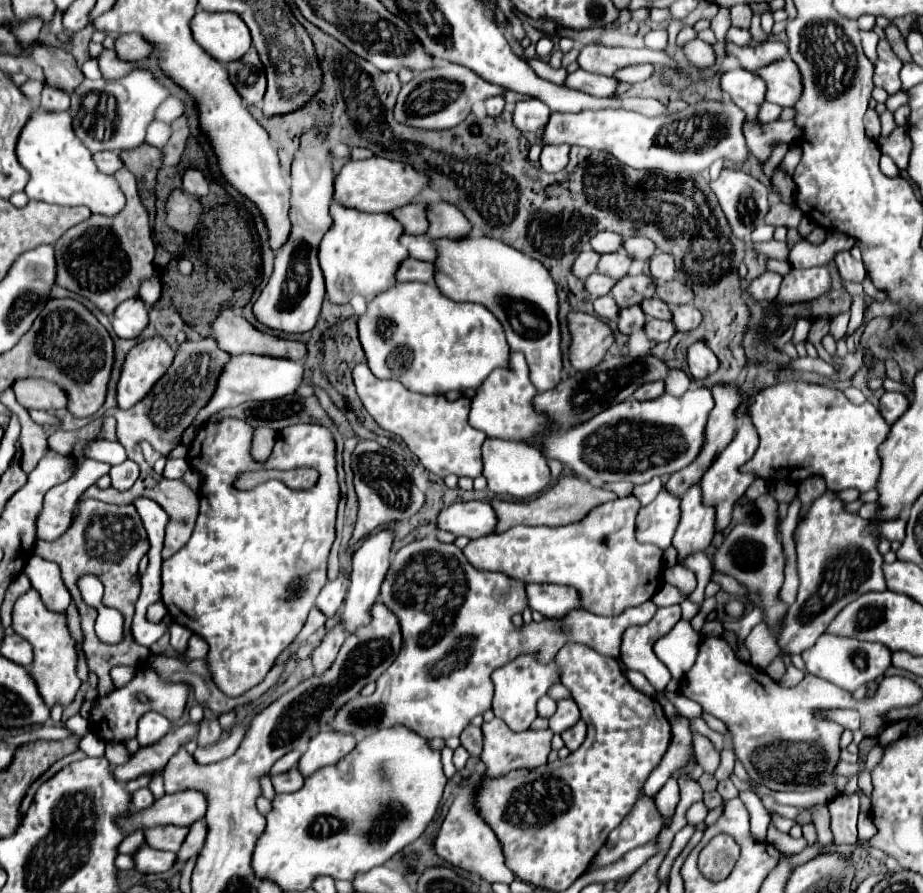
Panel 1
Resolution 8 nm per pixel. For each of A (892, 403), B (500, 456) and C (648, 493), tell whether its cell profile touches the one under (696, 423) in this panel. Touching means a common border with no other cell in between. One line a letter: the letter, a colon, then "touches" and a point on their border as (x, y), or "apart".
A: apart
B: touches (542, 453)
C: touches (655, 476)

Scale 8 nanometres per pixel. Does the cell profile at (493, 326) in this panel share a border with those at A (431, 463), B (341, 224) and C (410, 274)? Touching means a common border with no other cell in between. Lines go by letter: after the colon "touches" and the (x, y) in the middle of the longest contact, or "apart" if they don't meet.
A: touches (399, 382)
B: touches (382, 291)
C: touches (415, 281)

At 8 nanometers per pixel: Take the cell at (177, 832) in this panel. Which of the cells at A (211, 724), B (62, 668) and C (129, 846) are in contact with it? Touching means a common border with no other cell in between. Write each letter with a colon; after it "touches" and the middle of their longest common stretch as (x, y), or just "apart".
A: apart
B: apart
C: touches (144, 837)

